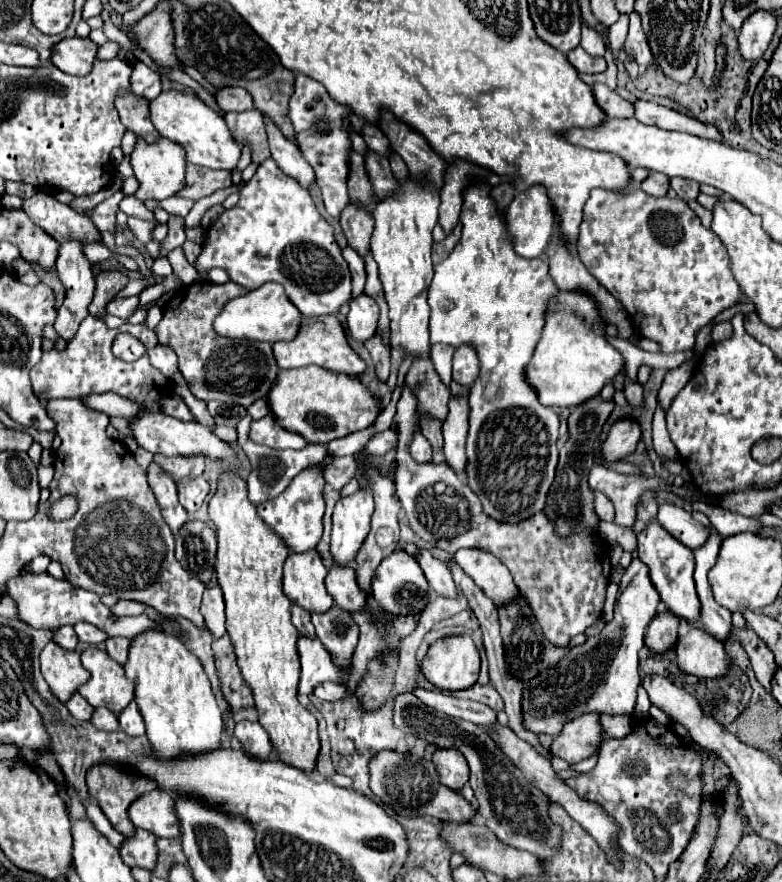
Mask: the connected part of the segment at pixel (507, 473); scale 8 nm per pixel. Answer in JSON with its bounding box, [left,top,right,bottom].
[429,185,559,523]

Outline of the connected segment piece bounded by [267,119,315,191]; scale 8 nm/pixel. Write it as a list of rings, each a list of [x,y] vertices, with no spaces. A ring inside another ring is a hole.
[[[267,119],[267,131],[269,131],[271,157],[277,161],[279,169],[285,175],[293,177],[301,187],[305,187],[309,191],[313,187],[313,183],[315,183],[315,173],[313,173],[311,165],[301,157],[295,143],[287,141],[281,135],[281,131],[277,131],[277,127],[269,119]]]

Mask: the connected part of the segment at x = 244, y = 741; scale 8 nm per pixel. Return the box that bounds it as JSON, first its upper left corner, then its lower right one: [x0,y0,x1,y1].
[235,721,271,761]

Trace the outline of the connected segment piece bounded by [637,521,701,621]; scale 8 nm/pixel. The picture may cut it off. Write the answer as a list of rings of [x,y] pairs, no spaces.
[[[655,521],[649,523],[647,529],[643,529],[637,535],[637,549],[639,549],[639,559],[649,567],[651,581],[661,595],[661,601],[667,605],[667,609],[687,621],[697,621],[699,619],[699,597],[695,591],[695,581],[693,581],[693,567],[695,567],[695,557],[689,547],[679,543],[677,539],[669,537],[665,529],[659,529]]]

